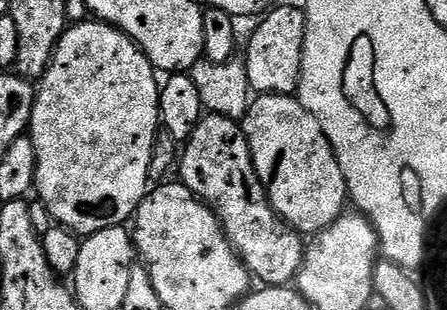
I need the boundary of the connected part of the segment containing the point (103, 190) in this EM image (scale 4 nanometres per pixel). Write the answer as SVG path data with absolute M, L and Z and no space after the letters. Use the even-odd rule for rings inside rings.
M87 20L71 25L62 33L54 49L54 60L40 79L28 137L36 148L37 201L46 206L53 221L79 236L89 236L104 228L126 226L137 215L138 206L151 189L150 169L154 141L158 139L160 119L158 96L160 78L146 53L124 32L107 22Z

